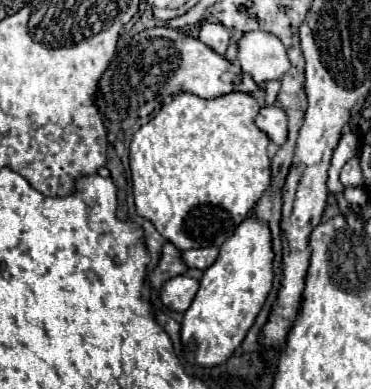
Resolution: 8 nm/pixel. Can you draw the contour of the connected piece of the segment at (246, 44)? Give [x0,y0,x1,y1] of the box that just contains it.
[237,31,291,85]

